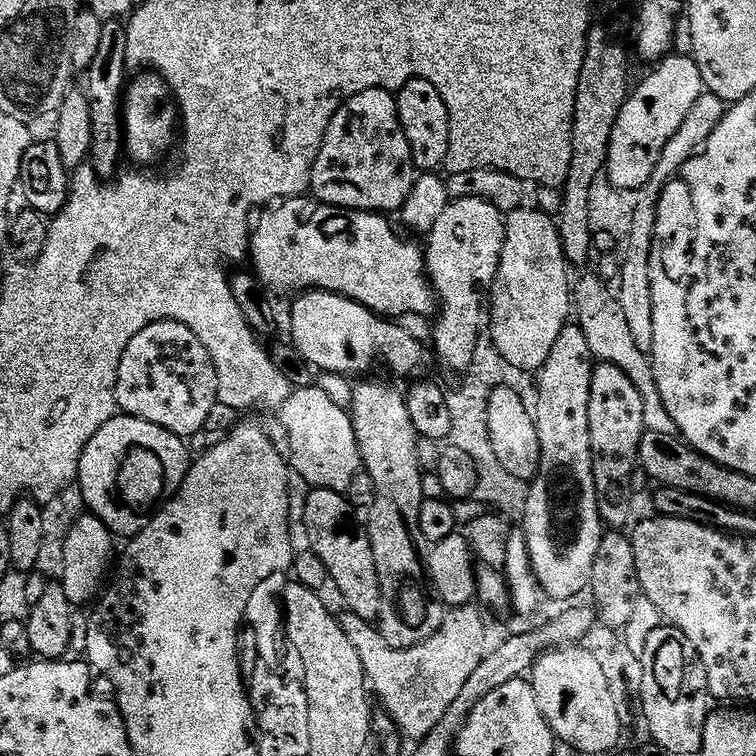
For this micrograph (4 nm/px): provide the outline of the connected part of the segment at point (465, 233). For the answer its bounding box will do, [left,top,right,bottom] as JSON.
[426,197,506,374]

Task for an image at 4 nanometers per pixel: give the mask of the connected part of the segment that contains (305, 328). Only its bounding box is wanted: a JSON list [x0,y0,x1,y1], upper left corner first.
[292,290,425,377]

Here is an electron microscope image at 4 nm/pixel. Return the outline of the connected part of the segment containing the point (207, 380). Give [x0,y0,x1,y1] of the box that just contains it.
[116,320,220,438]

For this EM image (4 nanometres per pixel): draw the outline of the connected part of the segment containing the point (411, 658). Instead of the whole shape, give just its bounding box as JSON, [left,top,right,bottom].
[342,606,489,742]

